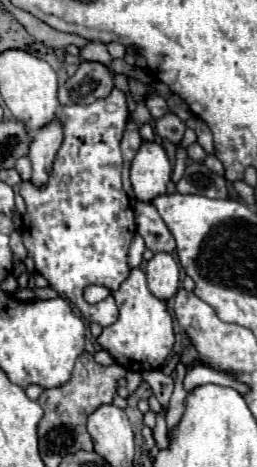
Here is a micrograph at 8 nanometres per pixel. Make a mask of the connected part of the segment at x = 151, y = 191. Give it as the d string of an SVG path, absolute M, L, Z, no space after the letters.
M142 143L132 161L132 189L138 201L150 203L166 193L172 165L158 143Z

